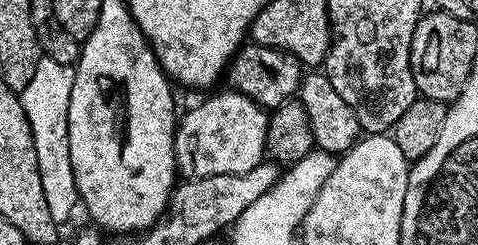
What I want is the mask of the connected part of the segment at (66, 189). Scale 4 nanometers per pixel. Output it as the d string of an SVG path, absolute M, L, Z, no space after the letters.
M40 56L37 71L33 71L33 79L29 79L29 87L21 90L23 110L27 113L29 127L33 135L33 143L37 151L37 167L41 175L41 188L45 190L45 203L49 203L49 212L53 219L66 223L75 213L75 205L80 204L77 183L73 175L73 163L69 159L69 99L73 91L74 68L65 63L57 63L57 59Z

